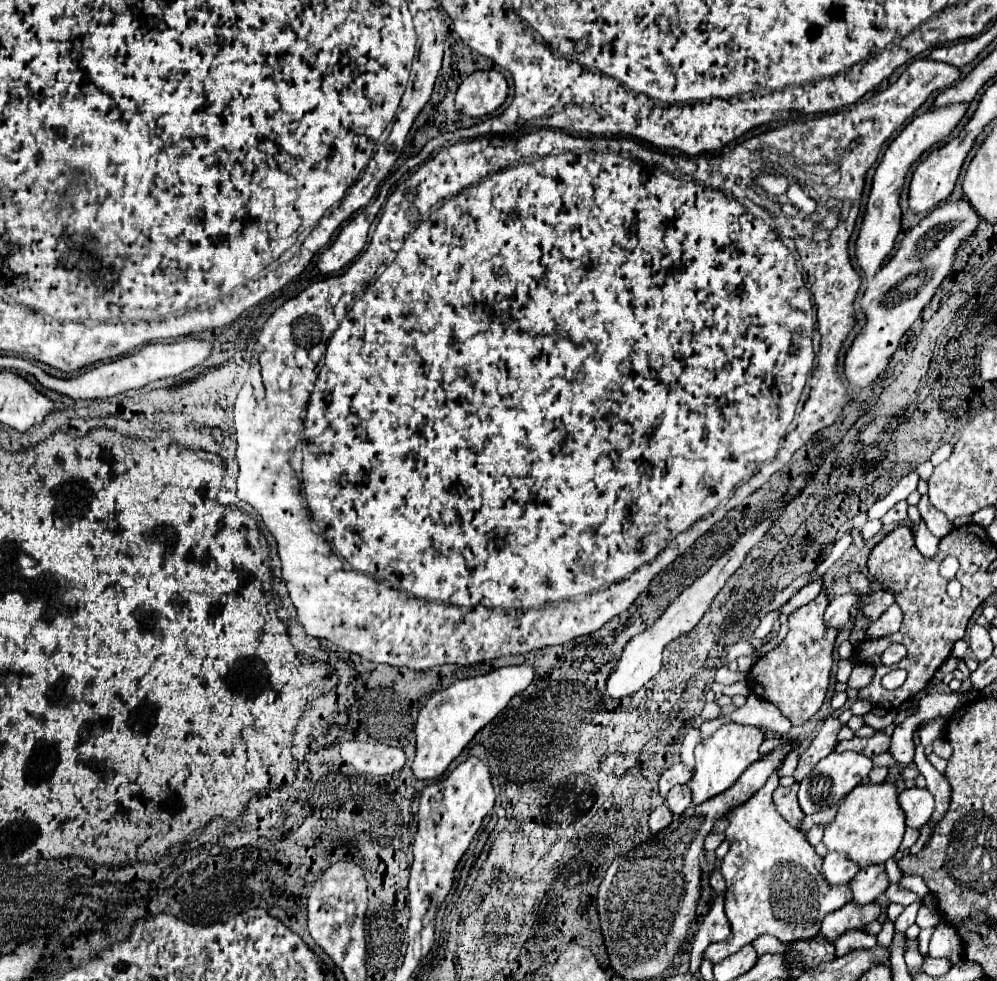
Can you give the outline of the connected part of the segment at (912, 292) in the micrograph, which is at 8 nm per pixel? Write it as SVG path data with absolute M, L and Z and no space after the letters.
M962 198L958 202L938 206L902 238L894 258L882 270L878 270L862 296L866 328L854 340L844 360L844 376L852 386L866 388L884 374L902 336L920 318L922 310L928 306L938 286L952 272L958 248L962 246L962 242L974 236L978 224L980 218L976 210L966 198Z

